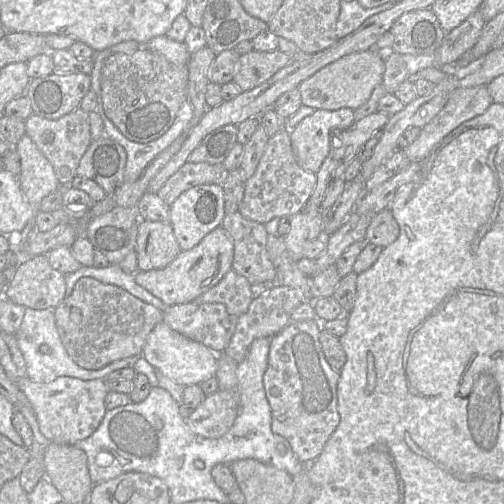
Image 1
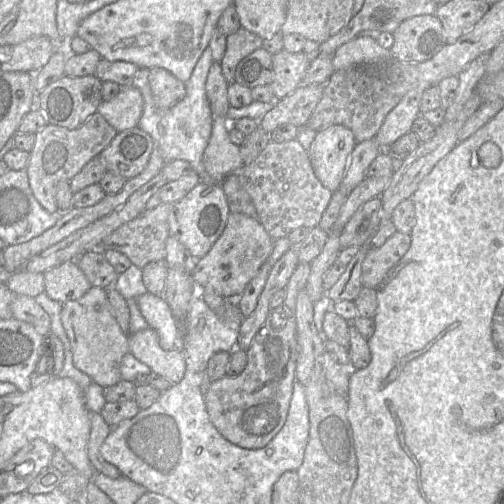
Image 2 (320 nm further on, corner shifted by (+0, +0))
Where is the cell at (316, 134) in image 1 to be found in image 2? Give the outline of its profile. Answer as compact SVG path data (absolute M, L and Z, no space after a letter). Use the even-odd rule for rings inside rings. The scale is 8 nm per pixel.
M343 125L317 132L308 154L316 177L329 190L340 187L356 143L353 132Z

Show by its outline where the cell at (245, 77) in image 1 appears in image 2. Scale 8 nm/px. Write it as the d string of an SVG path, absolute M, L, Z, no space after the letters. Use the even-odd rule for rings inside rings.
M282 50L272 55L274 77L269 86L275 99L288 96L302 84L310 61L311 57L303 51L292 53Z

